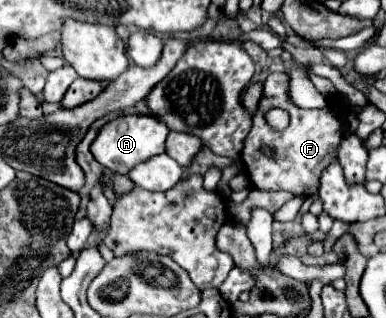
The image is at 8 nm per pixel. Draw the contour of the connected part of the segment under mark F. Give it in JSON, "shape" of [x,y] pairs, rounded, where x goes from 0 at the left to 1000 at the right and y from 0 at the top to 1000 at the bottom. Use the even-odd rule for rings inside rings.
{"shape":[[[699,230],[684,255],[684,292],[668,330],[663,362],[653,368],[653,406],[632,443],[632,531],[648,557],[648,575],[663,594],[699,594],[699,601],[751,601],[762,613],[793,613],[824,601],[834,538],[876,500],[876,462],[886,431],[896,425],[896,393],[886,381],[886,355],[902,330],[860,305],[860,343],[767,343],[746,305],[749,242],[744,230]],[[699,336],[741,343],[751,355],[746,406],[715,418],[684,387],[684,355]],[[679,462],[705,469],[705,494],[679,481]]]}

